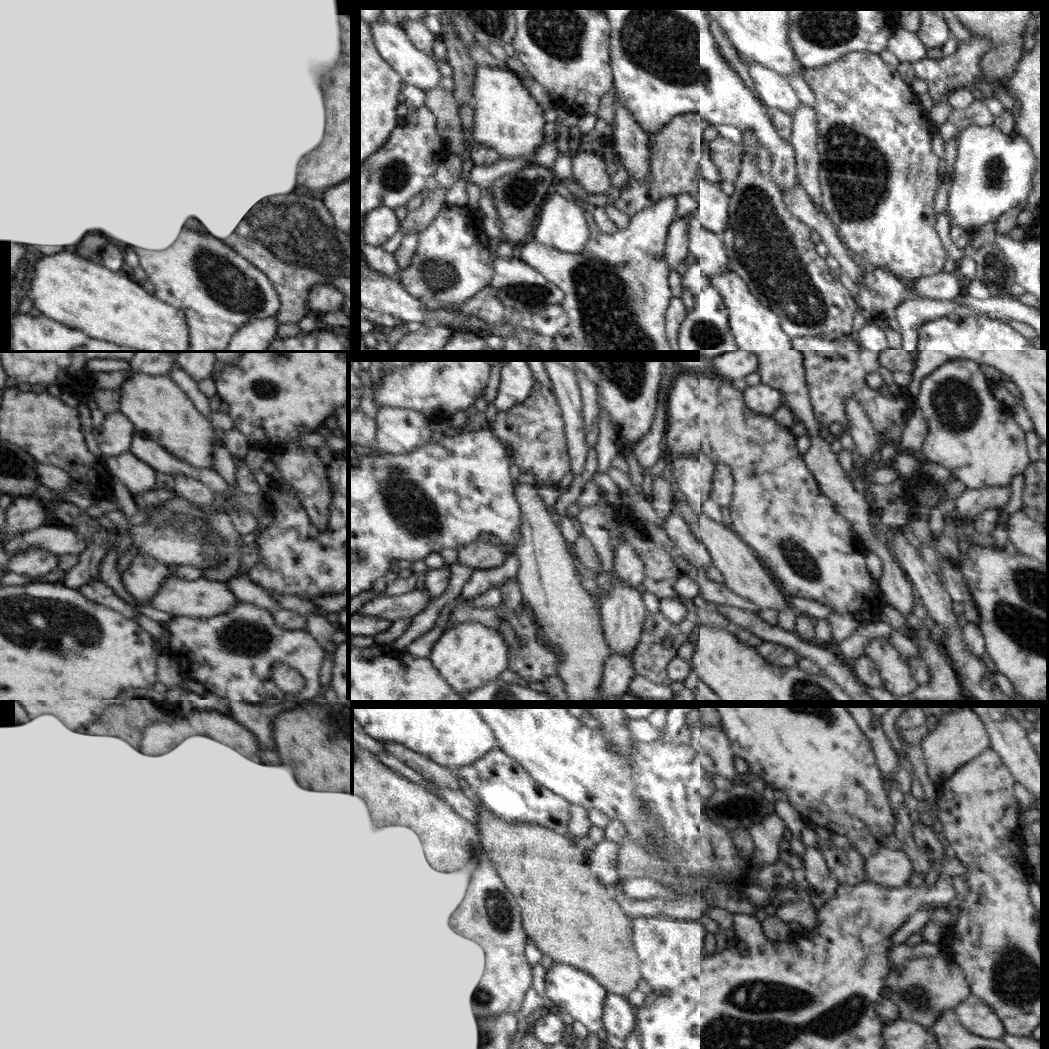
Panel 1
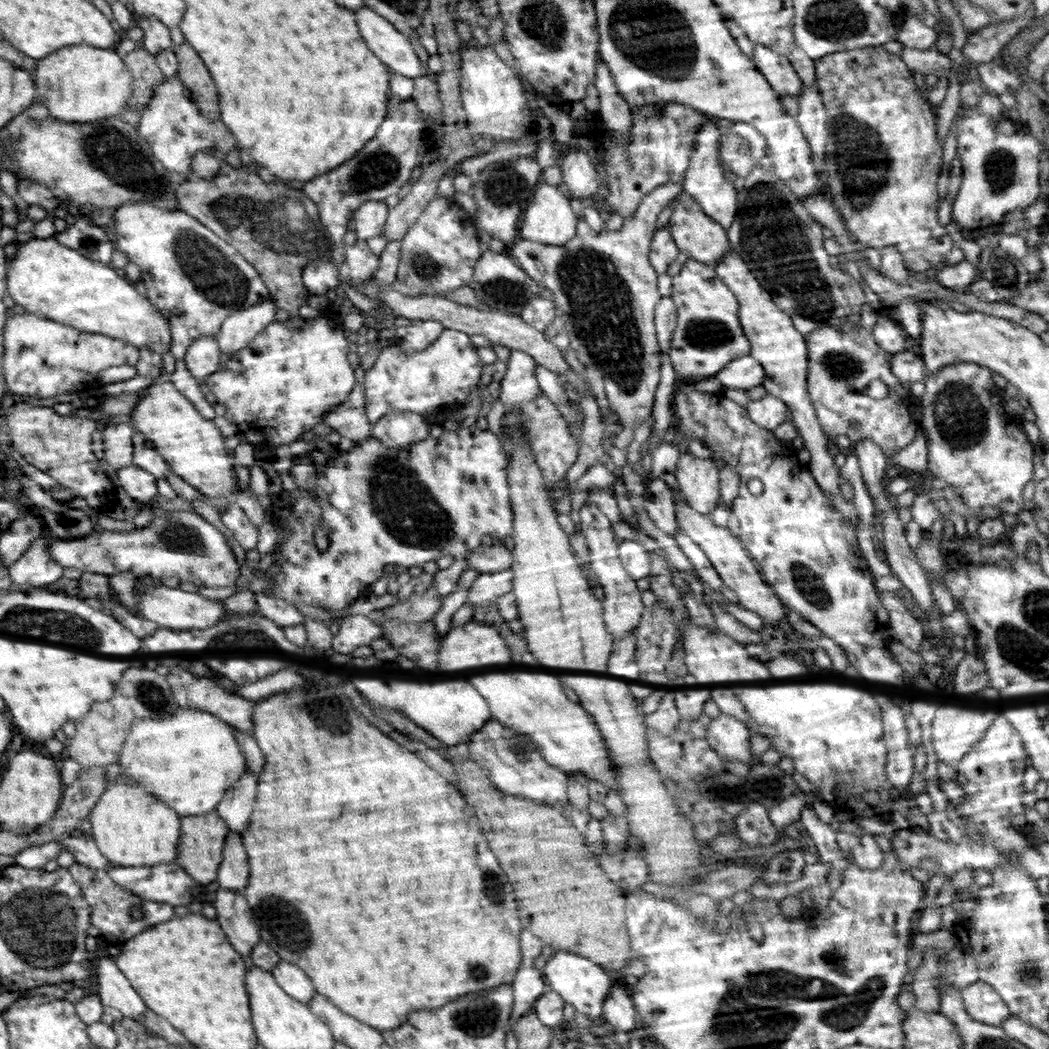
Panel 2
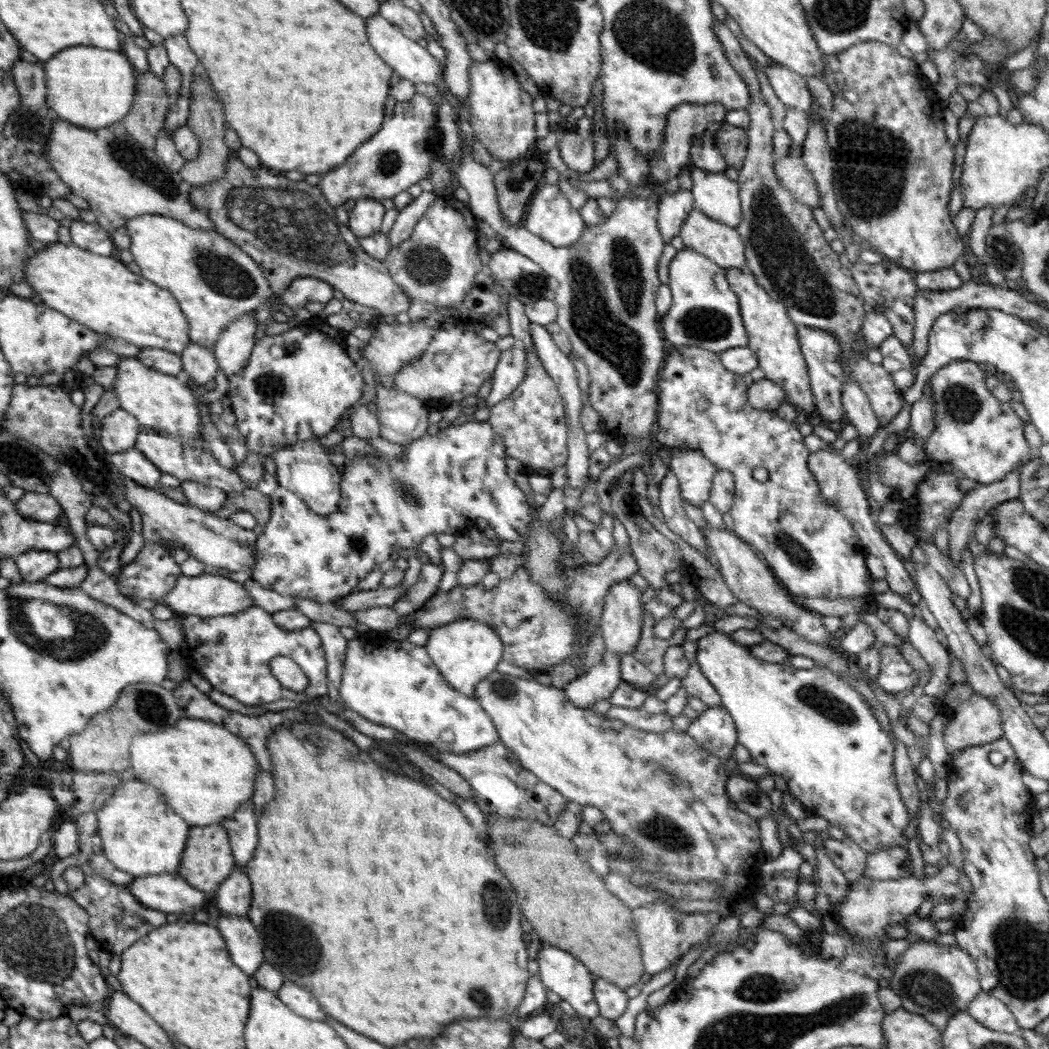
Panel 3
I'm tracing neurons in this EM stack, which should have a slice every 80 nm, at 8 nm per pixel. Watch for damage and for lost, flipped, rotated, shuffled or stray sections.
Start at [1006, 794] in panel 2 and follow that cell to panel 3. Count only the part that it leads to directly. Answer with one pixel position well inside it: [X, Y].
[1006, 929]

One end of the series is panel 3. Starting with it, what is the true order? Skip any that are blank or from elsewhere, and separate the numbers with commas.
3, 1, 2

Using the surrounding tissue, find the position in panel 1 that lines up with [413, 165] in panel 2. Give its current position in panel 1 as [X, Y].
[424, 172]

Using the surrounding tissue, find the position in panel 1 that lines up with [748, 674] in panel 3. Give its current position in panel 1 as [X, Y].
[744, 674]

